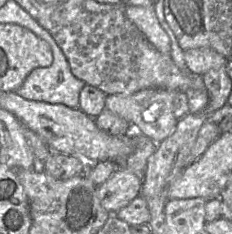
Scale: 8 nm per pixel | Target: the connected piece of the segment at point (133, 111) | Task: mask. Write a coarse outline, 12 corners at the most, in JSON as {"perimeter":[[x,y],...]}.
{"perimeter":[[175,93],[111,94],[105,108],[159,144],[173,132]]}

